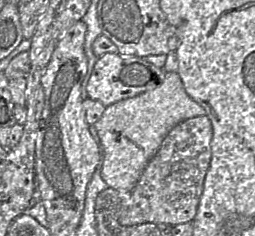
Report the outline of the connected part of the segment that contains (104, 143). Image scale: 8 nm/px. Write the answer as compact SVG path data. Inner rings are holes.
M166 72L163 82L152 90L109 105L101 118L92 125L96 129L103 150L101 172L103 180L108 187L132 191L148 163L157 154L168 133L180 122L205 114L205 109L188 95L177 72Z

